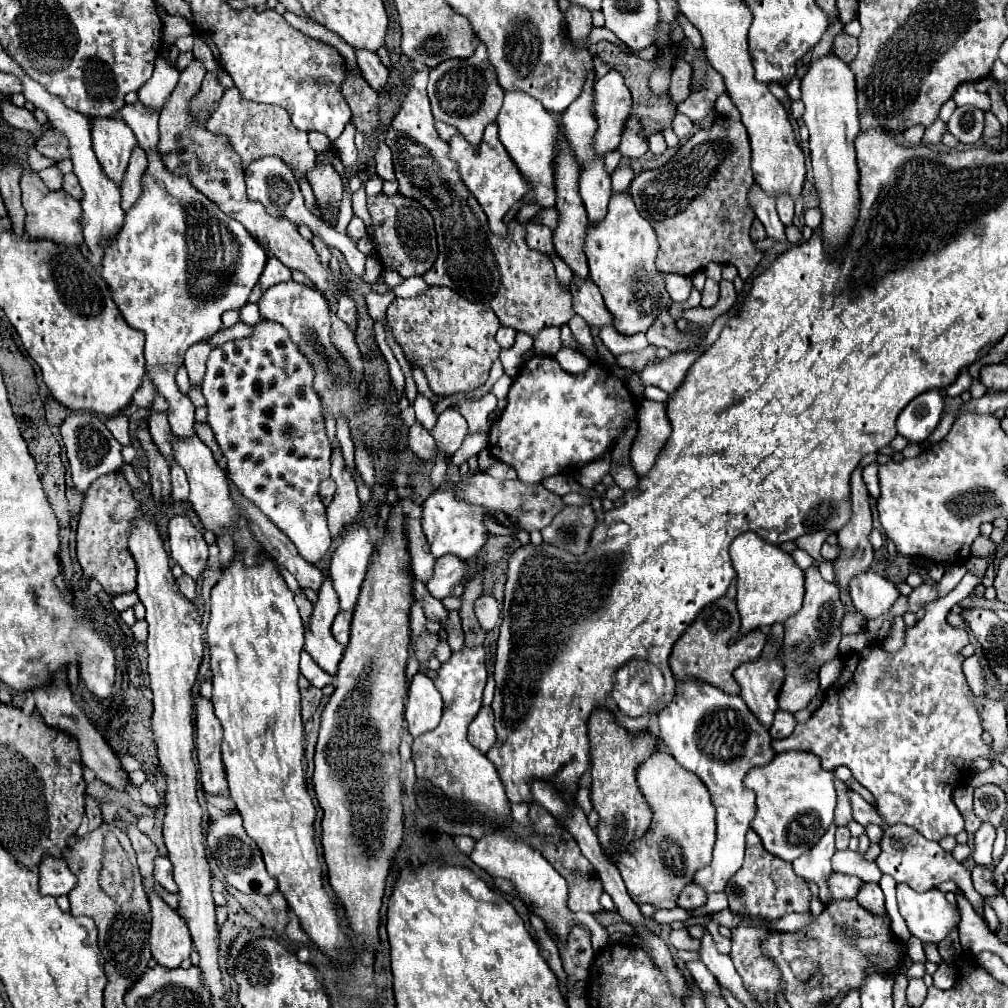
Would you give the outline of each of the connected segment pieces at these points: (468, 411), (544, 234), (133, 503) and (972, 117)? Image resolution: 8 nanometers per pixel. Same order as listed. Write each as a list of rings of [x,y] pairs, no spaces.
[[[488,392],[480,400],[460,400],[456,406],[460,406],[462,416],[468,420],[469,432],[488,432],[488,414],[496,408],[496,396]]]
[[[526,222],[524,226],[526,226],[526,232],[528,232],[526,242],[528,242],[530,248],[540,250],[542,254],[548,254],[548,256],[556,254],[554,244],[552,244],[552,230],[550,228],[546,228],[542,224],[530,224],[530,222]]]
[[[122,472],[104,474],[86,492],[78,522],[78,562],[86,576],[96,578],[110,596],[136,590],[136,562],[128,550],[128,532],[134,526],[138,500]]]
[[[960,106],[948,120],[948,132],[960,144],[976,144],[984,132],[984,112],[976,106]]]

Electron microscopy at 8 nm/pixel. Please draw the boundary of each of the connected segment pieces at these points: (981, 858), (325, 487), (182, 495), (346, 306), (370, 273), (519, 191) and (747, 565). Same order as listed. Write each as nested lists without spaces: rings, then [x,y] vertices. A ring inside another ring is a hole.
[[[984,822],[980,830],[974,834],[974,850],[972,850],[972,860],[976,864],[988,866],[992,864],[992,842],[996,838],[996,830],[992,824]]]
[[[326,478],[324,482],[322,482],[322,486],[320,486],[320,498],[322,498],[322,502],[324,502],[324,506],[328,506],[330,502],[332,502],[332,496],[334,496],[334,492],[336,492],[336,486],[334,486],[334,480],[332,478]]]
[[[174,462],[174,464],[172,464],[172,498],[178,500],[178,502],[188,502],[188,494],[190,494],[190,488],[188,488],[186,474],[184,474],[184,470]]]
[[[342,296],[342,298],[340,298],[340,302],[338,302],[338,310],[336,310],[336,314],[338,314],[338,318],[340,318],[342,322],[346,322],[346,324],[348,324],[348,328],[350,328],[350,330],[356,330],[358,318],[356,318],[356,306],[354,306],[352,298]]]
[[[372,253],[367,256],[366,264],[365,264],[365,273],[362,277],[363,280],[368,283],[372,284],[378,280],[382,272],[382,265],[375,253]]]
[[[496,124],[486,126],[480,146],[468,144],[462,136],[454,136],[448,144],[450,144],[450,158],[458,164],[458,170],[460,170],[464,184],[476,196],[476,200],[480,202],[480,206],[484,208],[484,212],[488,216],[488,222],[492,224],[490,230],[494,234],[506,234],[507,225],[502,222],[502,218],[510,210],[512,204],[516,204],[526,192],[530,192],[530,184],[522,178],[516,164],[508,156],[506,148],[498,140],[498,126]]]
[[[744,532],[732,542],[730,556],[738,574],[736,602],[742,618],[742,634],[748,634],[756,628],[766,630],[776,622],[784,622],[800,610],[804,598],[804,570],[796,566],[788,552],[758,538],[754,532]]]

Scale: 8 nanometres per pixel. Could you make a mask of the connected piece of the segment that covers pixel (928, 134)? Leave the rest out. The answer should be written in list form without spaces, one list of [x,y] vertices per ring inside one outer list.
[[[936,120],[932,126],[926,128],[924,138],[922,138],[922,144],[938,144],[944,132],[946,132],[946,124],[942,120]]]

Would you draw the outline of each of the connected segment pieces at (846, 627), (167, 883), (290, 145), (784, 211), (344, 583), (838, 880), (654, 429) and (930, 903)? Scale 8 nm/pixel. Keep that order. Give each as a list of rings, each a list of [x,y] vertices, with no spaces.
[[[856,610],[846,614],[842,620],[842,632],[844,634],[854,634],[854,632],[860,632],[864,628],[866,628],[866,620],[862,620],[862,616],[856,614]]]
[[[166,856],[156,858],[156,868],[154,868],[154,880],[160,882],[168,892],[178,892],[178,886],[172,878],[172,862]]]
[[[232,86],[224,92],[224,96],[218,102],[214,114],[210,116],[206,128],[214,134],[224,134],[228,138],[230,148],[240,156],[242,168],[246,168],[250,162],[264,158],[264,156],[278,156],[282,162],[286,162],[286,166],[290,166],[294,176],[298,176],[298,174],[306,176],[312,170],[312,166],[316,164],[316,152],[308,144],[308,134],[298,130],[292,124],[288,112],[284,108],[250,102],[250,100],[242,98],[242,94],[238,94],[236,86]]]
[[[780,194],[776,198],[776,210],[778,210],[778,216],[780,220],[790,226],[792,224],[792,218],[794,218],[794,200],[788,198],[788,194]]]
[[[354,524],[344,532],[344,540],[338,544],[330,564],[330,578],[340,600],[340,612],[354,610],[372,552],[370,532],[364,526]]]
[[[832,872],[828,878],[828,884],[830,884],[830,894],[834,898],[856,898],[856,894],[864,882],[856,876]]]
[[[644,399],[637,411],[638,436],[630,450],[630,462],[638,476],[646,476],[646,472],[654,466],[662,444],[670,438],[670,420],[666,416],[666,404]]]
[[[896,884],[896,894],[909,932],[922,942],[938,944],[958,928],[960,910],[952,906],[938,888],[920,894],[906,884]]]

